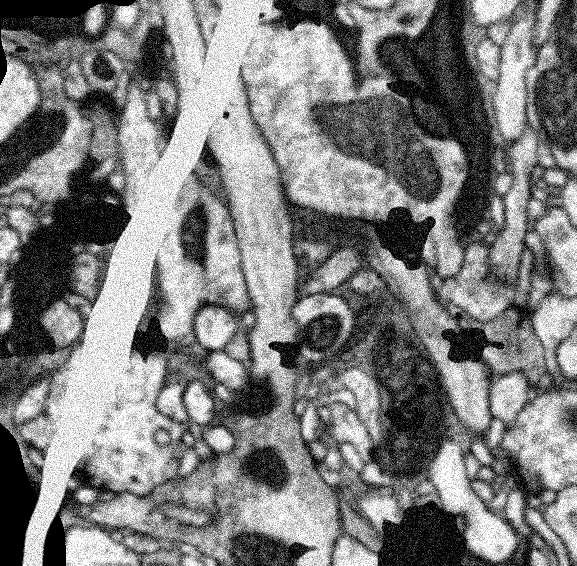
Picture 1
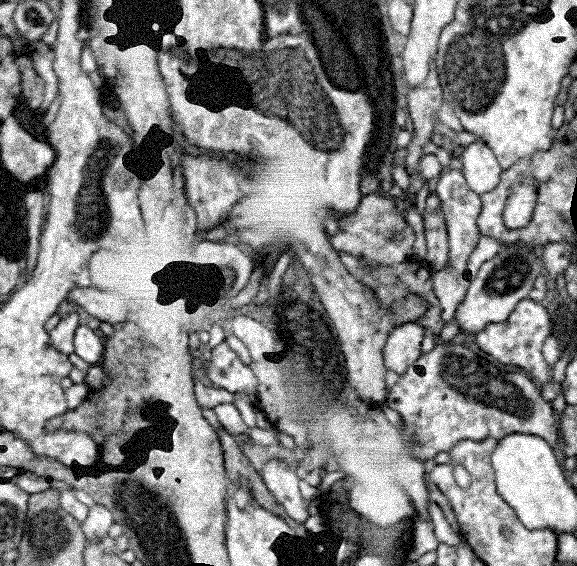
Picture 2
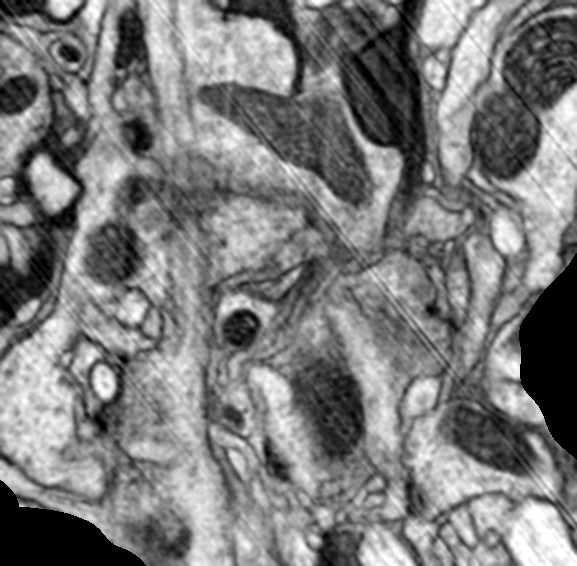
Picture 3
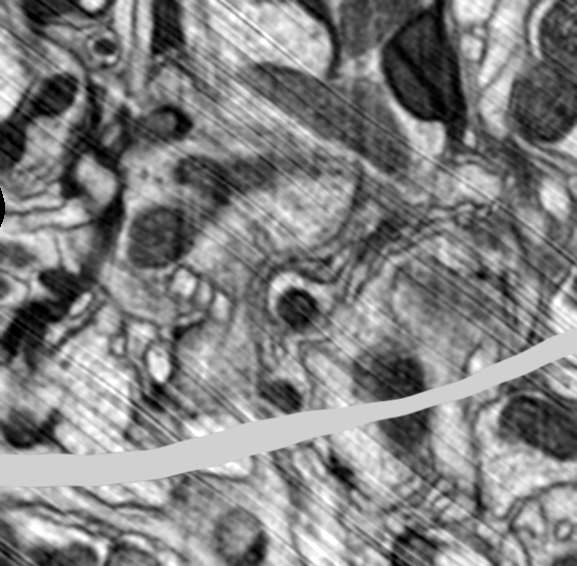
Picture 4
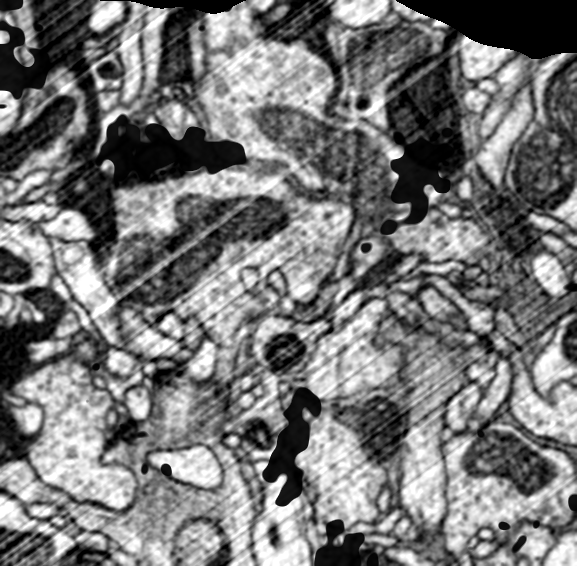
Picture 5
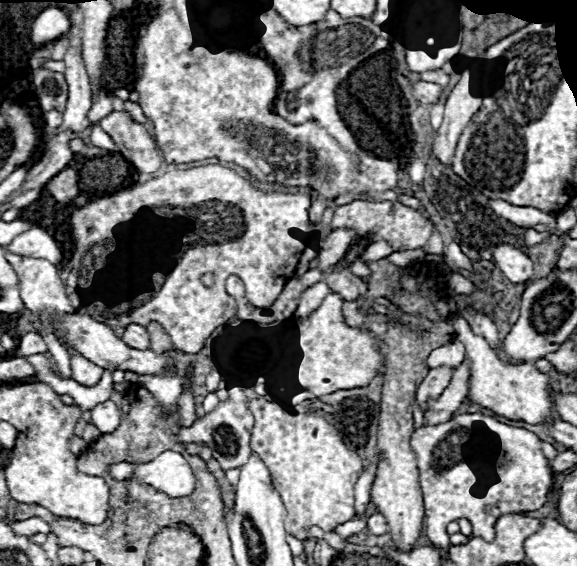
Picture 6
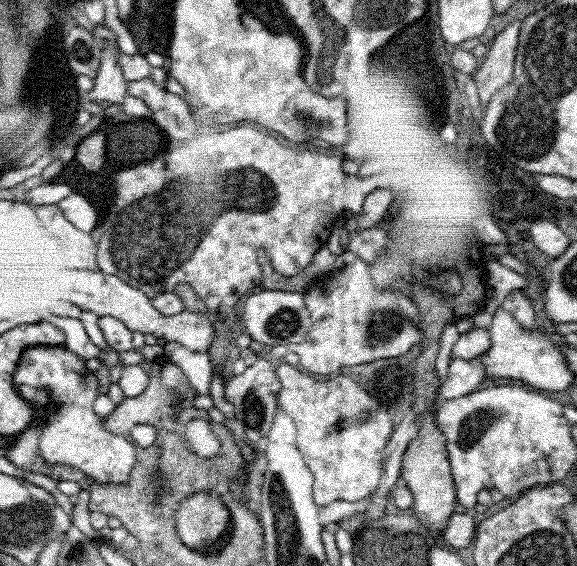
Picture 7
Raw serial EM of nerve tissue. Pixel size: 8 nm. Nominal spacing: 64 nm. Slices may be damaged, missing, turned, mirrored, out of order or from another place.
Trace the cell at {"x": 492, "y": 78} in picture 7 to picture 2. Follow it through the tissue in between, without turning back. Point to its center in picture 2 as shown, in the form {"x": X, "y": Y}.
{"x": 424, "y": 102}

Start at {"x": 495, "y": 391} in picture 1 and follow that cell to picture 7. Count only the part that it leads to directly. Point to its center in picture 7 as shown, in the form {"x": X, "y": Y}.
{"x": 473, "y": 345}

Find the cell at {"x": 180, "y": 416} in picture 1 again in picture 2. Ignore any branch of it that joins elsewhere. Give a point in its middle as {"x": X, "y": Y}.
{"x": 62, "y": 337}

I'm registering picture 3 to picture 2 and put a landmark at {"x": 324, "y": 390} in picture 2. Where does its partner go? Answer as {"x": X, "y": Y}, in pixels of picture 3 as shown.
{"x": 337, "y": 440}

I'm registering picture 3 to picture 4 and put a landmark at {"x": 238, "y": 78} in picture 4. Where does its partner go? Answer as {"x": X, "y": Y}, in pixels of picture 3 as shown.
{"x": 200, "y": 99}

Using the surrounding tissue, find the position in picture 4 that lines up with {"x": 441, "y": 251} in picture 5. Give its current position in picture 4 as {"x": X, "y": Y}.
{"x": 449, "y": 196}

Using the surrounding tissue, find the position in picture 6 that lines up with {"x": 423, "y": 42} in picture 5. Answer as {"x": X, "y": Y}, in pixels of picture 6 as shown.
{"x": 365, "y": 35}

